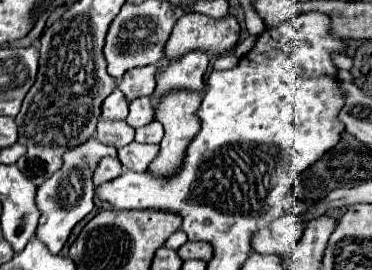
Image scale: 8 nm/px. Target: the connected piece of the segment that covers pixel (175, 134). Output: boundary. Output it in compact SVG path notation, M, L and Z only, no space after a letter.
M179 90L179 92L171 92L169 96L165 96L159 104L159 112L155 114L155 118L163 124L165 128L165 136L161 140L161 150L159 150L159 156L151 162L151 166L147 168L147 172L153 172L153 176L173 176L175 170L179 170L179 166L183 164L183 156L185 156L185 150L187 146L191 144L191 140L199 134L199 128L201 128L201 120L197 116L197 110L199 110L199 104L201 104L201 94L199 92L185 92L185 90Z

